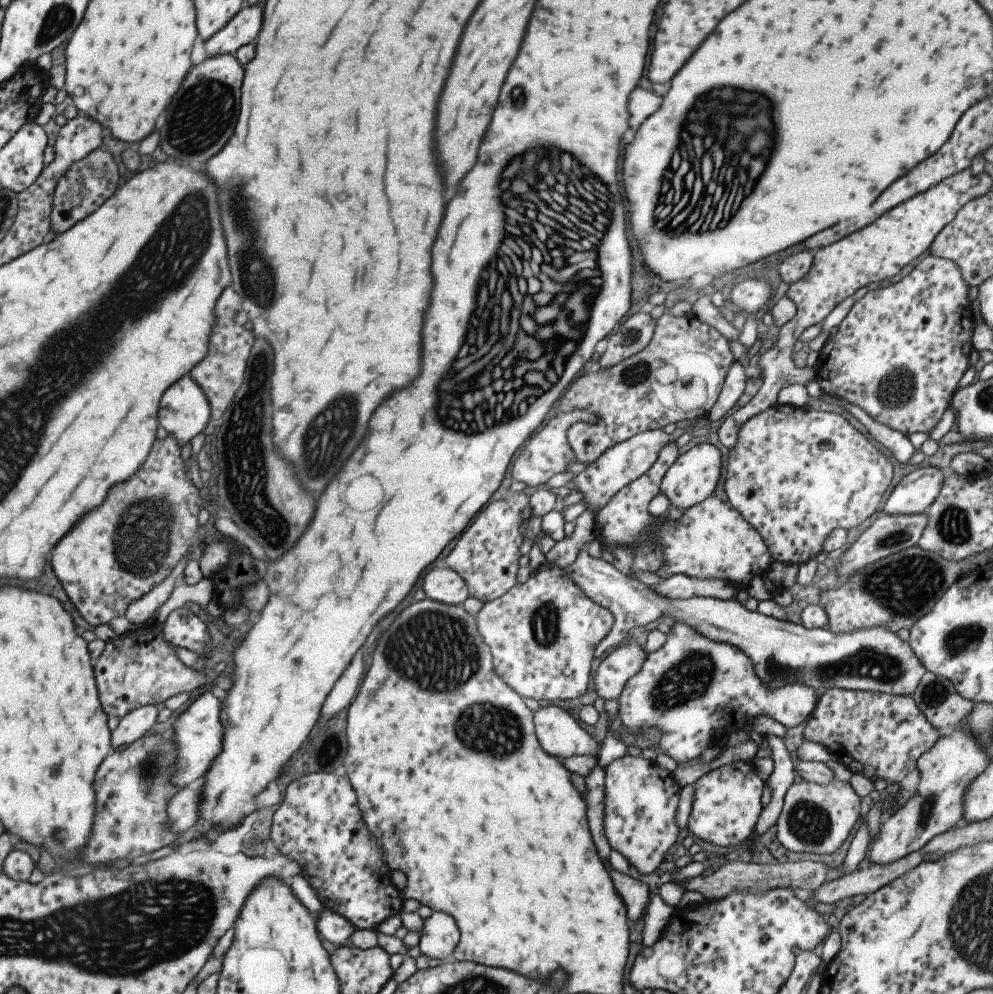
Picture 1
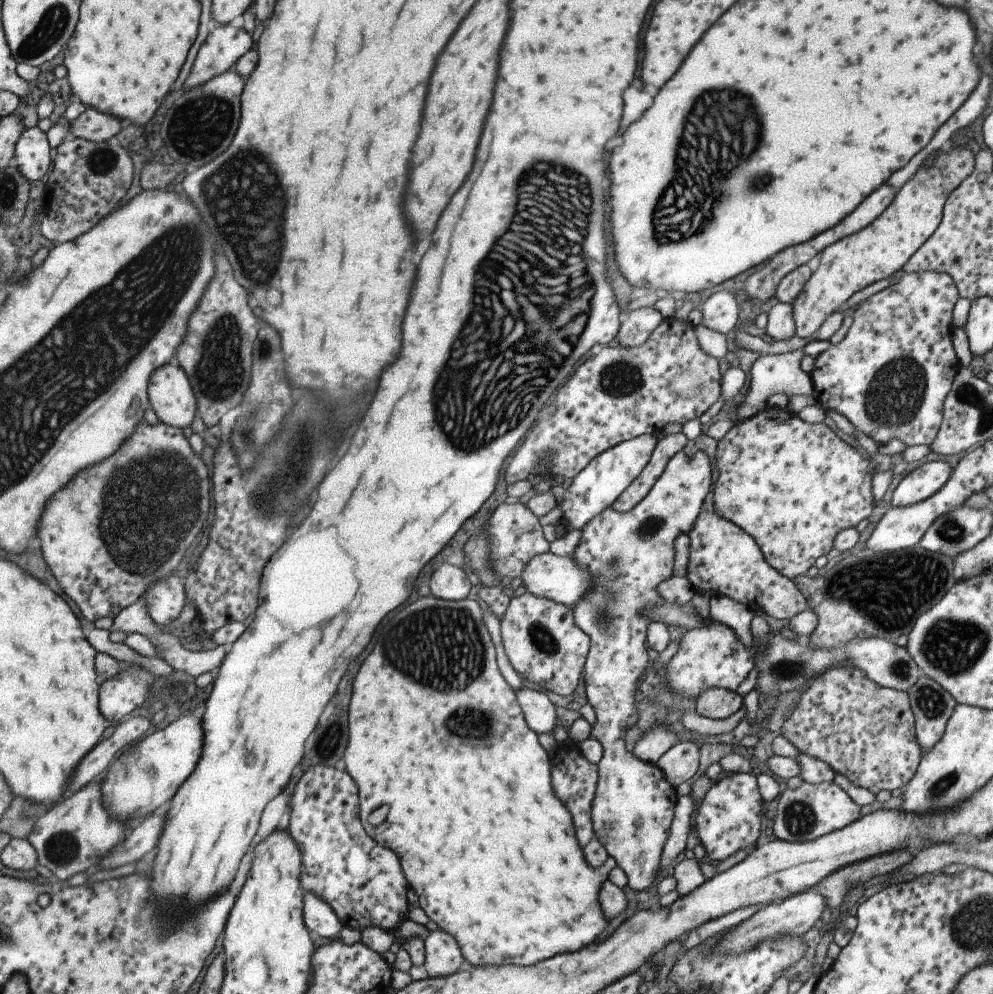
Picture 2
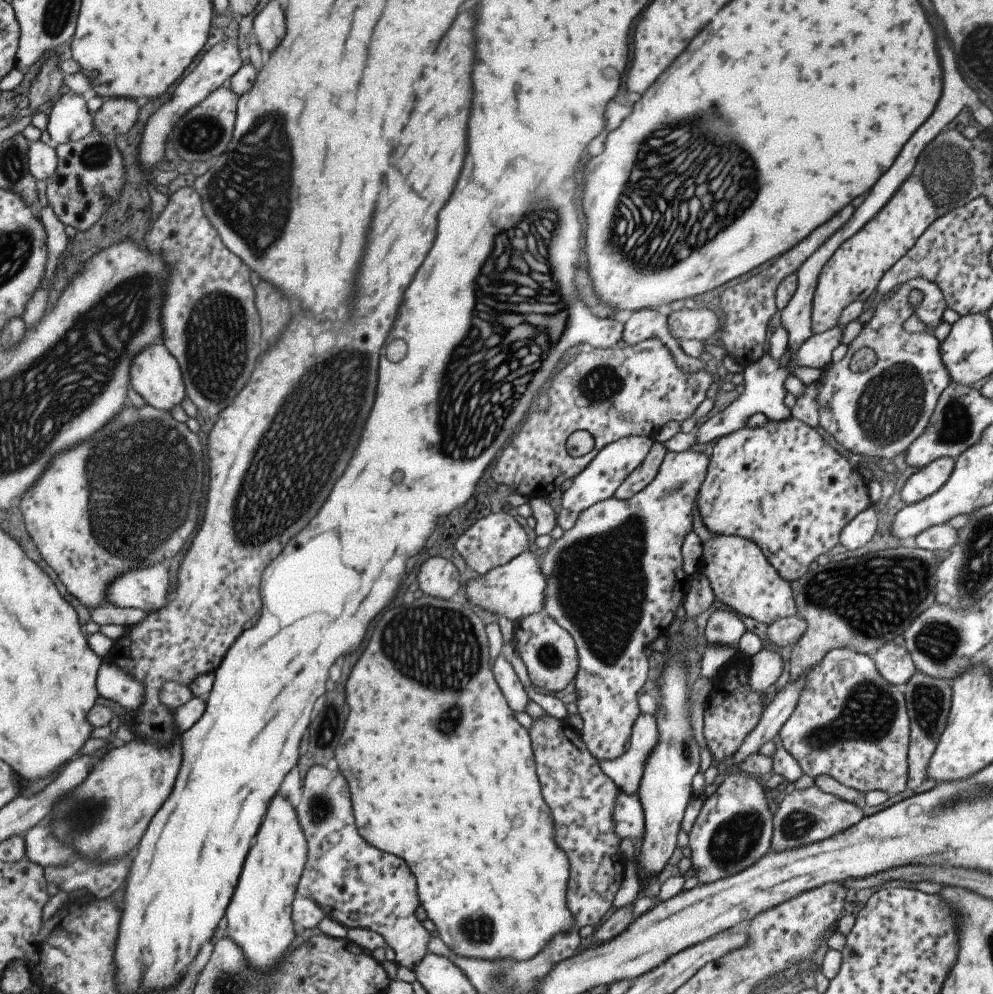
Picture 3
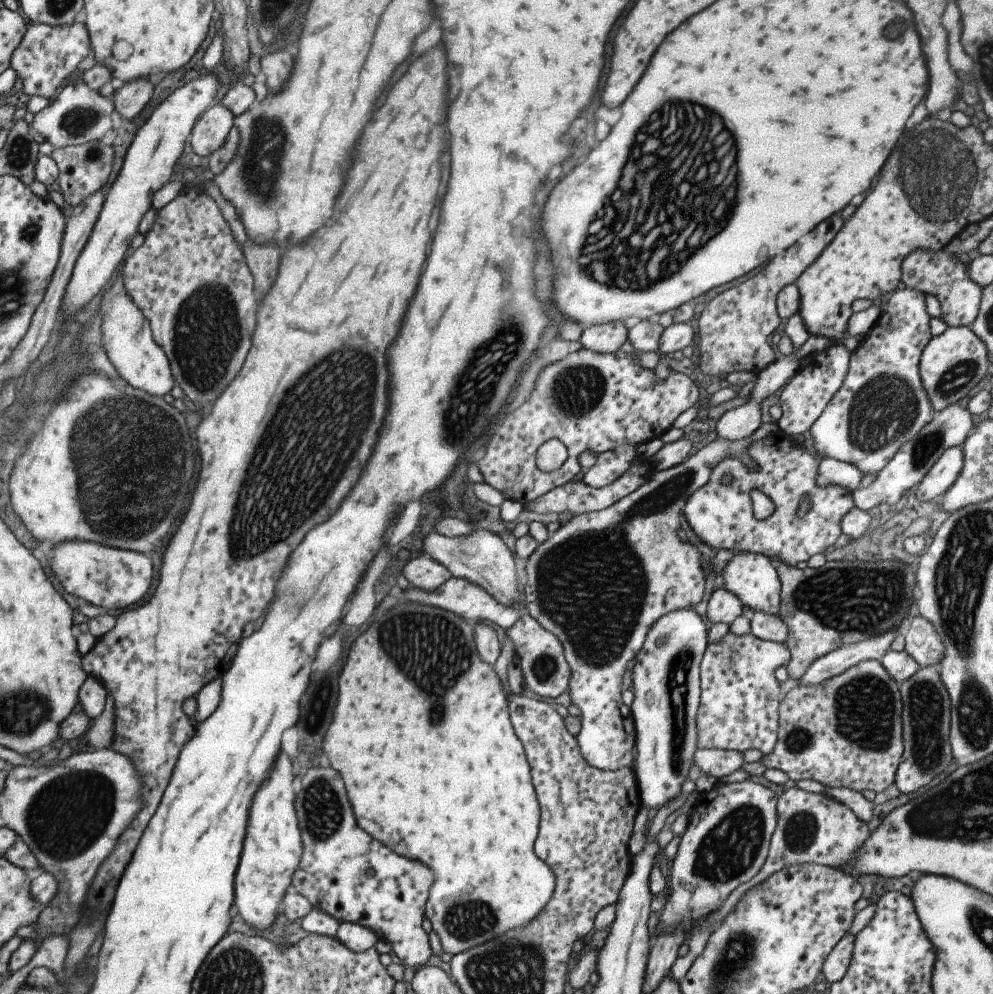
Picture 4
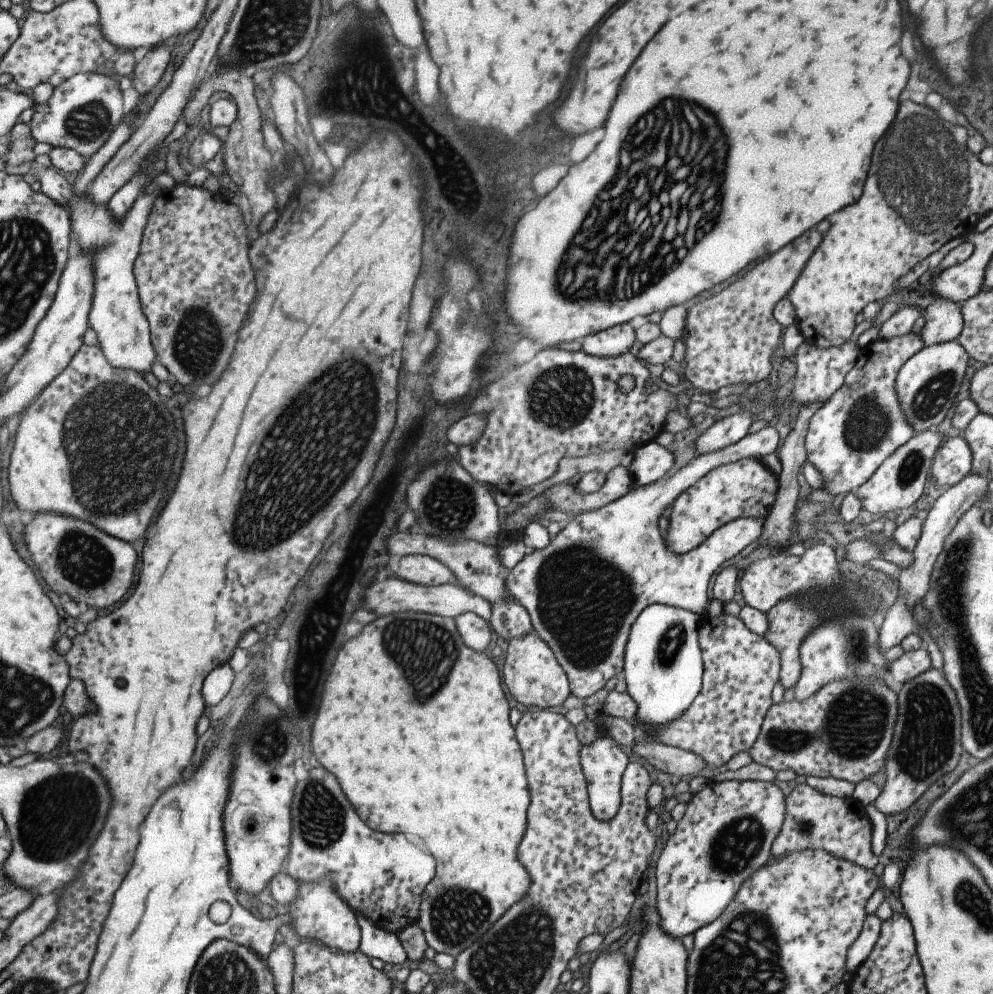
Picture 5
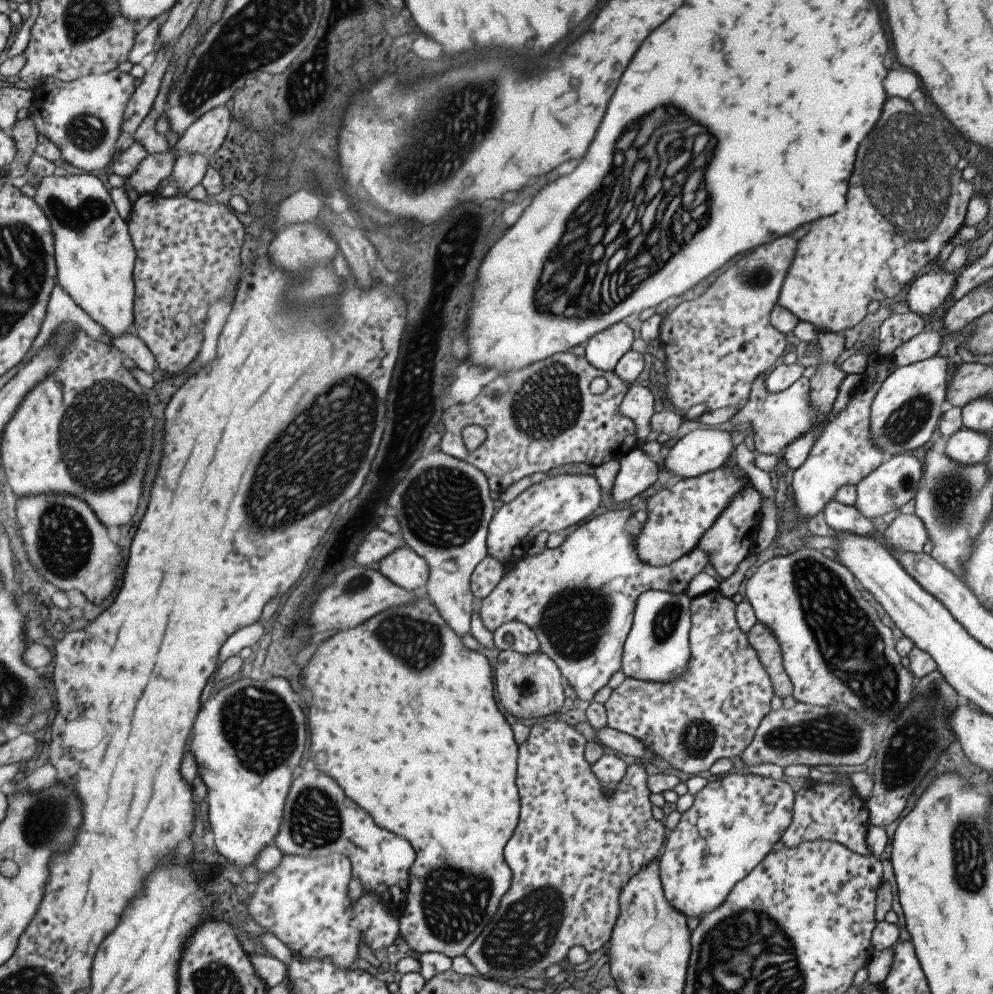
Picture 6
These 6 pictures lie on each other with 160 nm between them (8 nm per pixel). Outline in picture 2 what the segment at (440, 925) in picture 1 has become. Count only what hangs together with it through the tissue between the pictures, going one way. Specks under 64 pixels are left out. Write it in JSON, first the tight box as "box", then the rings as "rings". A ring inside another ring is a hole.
{"box":[424,930,464,977],"rings":[[[439,930],[425,937],[424,963],[427,977],[447,977],[459,971],[464,958],[454,938]]]}

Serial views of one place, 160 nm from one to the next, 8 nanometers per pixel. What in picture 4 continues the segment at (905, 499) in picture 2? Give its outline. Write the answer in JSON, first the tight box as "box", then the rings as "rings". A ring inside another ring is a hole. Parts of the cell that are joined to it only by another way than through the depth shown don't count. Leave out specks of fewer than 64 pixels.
{"box":[916,446,963,503],"rings":[[[960,446],[946,448],[918,484],[916,498],[929,503],[941,498],[962,469],[963,455]]]}

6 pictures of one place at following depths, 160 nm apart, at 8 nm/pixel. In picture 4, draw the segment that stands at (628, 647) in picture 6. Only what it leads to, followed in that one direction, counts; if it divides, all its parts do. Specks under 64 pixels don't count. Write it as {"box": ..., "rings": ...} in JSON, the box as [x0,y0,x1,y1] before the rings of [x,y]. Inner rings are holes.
{"box":[629,609,707,808],"rings":[[[677,609],[663,613],[651,623],[642,645],[635,653],[631,668],[633,700],[629,708],[635,731],[633,768],[641,806],[660,808],[679,794],[680,786],[686,780],[687,770],[693,765],[691,757],[697,749],[695,715],[700,699],[700,662],[707,645],[707,631],[703,620],[693,609]]]}

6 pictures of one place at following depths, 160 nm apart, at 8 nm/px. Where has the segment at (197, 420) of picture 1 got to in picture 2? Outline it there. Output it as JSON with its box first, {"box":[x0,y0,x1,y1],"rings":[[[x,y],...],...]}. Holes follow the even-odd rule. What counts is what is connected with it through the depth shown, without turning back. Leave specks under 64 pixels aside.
{"box":[147,362,196,428],"rings":[[[167,362],[147,380],[147,398],[159,421],[185,428],[196,414],[196,400],[187,376],[178,364]]]}

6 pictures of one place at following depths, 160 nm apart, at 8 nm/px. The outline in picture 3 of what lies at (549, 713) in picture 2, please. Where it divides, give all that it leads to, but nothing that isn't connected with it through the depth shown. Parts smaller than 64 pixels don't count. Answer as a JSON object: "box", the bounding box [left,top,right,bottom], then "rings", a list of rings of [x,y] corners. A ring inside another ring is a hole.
{"box":[492,654,529,712],"rings":[[[499,654],[493,660],[492,673],[509,708],[513,712],[525,712],[524,708],[529,699],[527,694],[525,694],[525,690],[523,690],[523,686],[519,683],[517,676],[513,672],[513,668],[503,655]]]}

